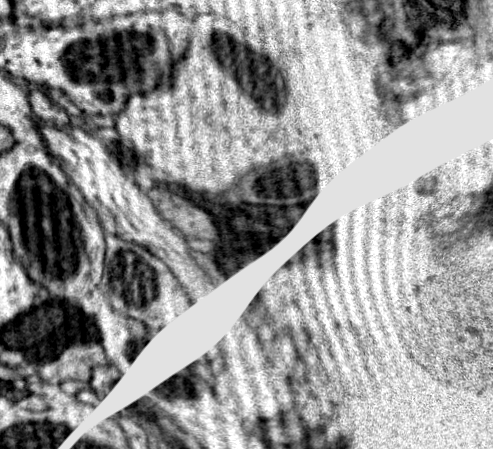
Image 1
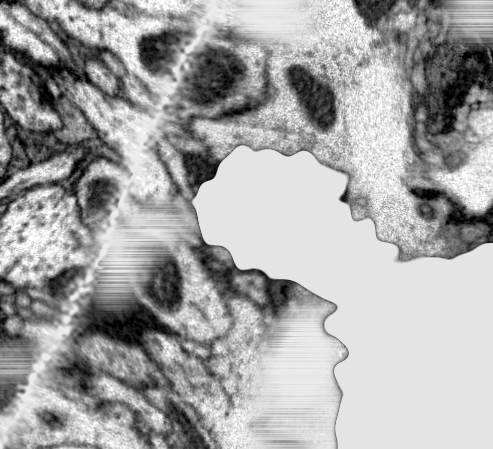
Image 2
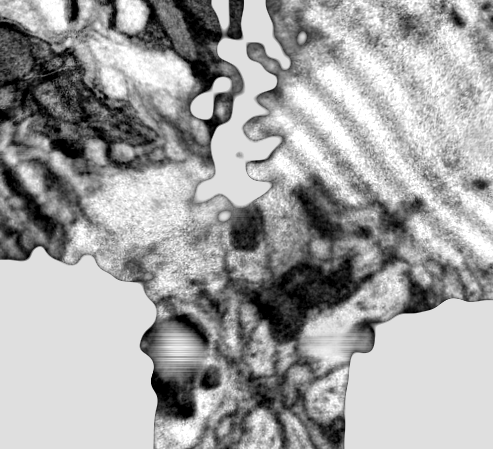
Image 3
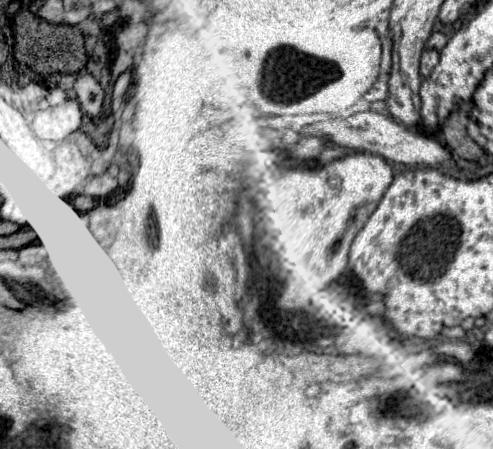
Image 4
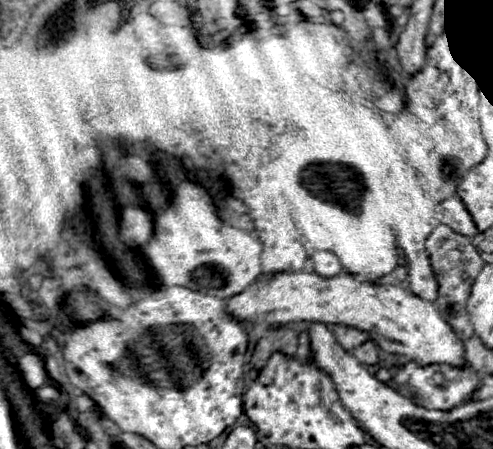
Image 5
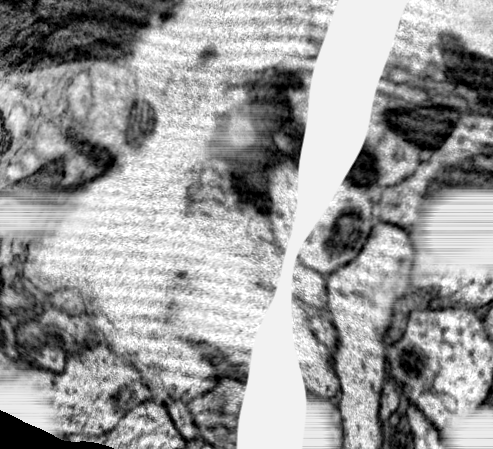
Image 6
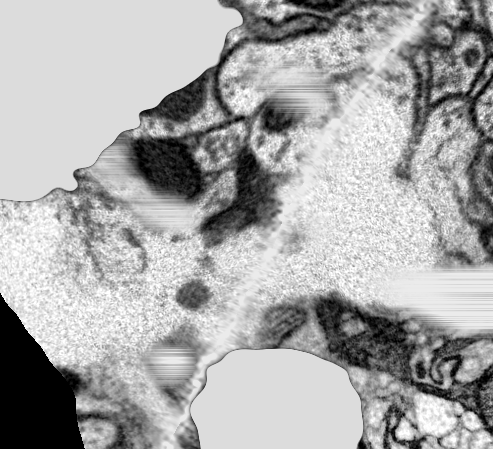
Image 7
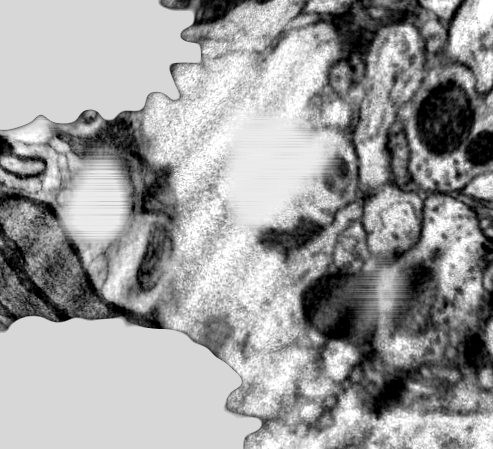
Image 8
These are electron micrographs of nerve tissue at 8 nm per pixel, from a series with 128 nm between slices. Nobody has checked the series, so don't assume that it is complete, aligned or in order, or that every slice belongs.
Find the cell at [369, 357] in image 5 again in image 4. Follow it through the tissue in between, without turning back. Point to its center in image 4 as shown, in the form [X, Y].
[436, 42]

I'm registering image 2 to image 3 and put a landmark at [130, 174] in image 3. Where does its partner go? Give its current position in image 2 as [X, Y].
[398, 109]

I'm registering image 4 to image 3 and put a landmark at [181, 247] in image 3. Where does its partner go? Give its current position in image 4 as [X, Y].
[217, 96]

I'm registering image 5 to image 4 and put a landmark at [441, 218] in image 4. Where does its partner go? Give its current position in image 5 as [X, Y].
[202, 359]

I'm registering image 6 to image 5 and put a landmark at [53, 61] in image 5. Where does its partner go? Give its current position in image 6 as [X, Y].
[158, 18]

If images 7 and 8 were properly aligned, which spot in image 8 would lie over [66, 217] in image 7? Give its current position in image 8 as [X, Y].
[311, 424]

